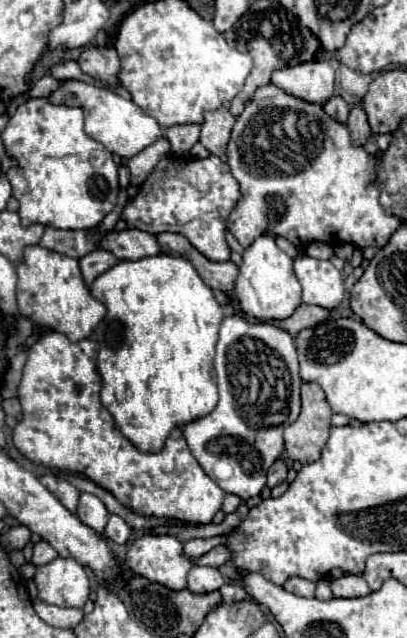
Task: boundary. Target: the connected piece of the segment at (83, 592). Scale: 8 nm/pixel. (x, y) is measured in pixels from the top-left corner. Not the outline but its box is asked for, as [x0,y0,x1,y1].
[34,557,90,609]

